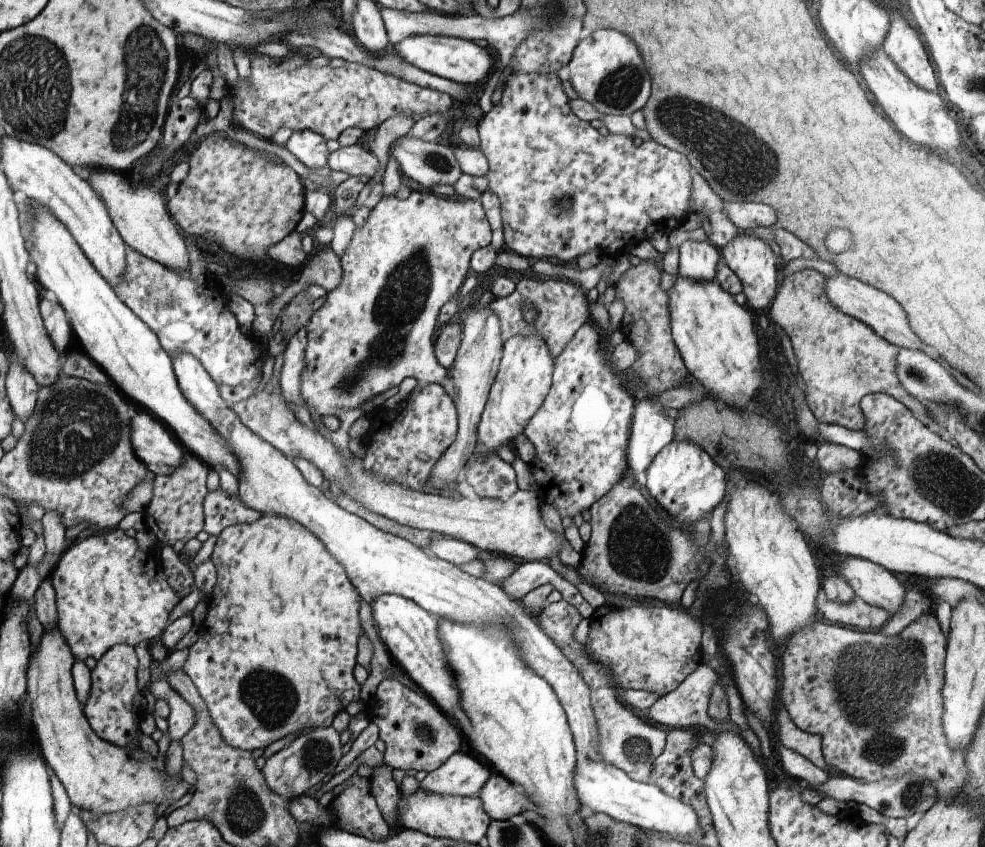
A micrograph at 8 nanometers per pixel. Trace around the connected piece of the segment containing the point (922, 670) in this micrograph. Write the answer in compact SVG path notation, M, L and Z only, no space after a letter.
M820 589L817 598L818 612L822 614L822 619L818 622L807 624L799 628L787 641L786 648L781 658L778 659L780 676L782 676L782 686L778 702L788 711L792 722L804 732L821 736L821 749L826 764L838 768L845 776L857 778L861 781L872 782L882 777L899 777L906 774L924 775L927 779L935 782L935 787L939 790L939 798L946 797L953 799L965 787L965 780L969 778L966 768L965 753L960 749L953 749L947 741L943 729L943 694L942 689L945 683L945 658L947 655L947 638L940 629L938 619L933 614L923 614L926 622L916 622L909 624L903 631L895 635L885 635L880 632L884 624L888 621L888 614L884 609L872 606L858 595L847 603L839 603L828 600L824 591Z

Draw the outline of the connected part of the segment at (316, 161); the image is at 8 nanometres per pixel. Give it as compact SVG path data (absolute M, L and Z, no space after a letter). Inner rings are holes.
M294 131L285 147L311 170L327 166L329 155L327 140L320 133L312 131Z

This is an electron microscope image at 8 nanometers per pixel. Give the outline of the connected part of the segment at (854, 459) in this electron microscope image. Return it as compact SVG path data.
M822 443L817 450L818 466L826 474L834 474L844 469L857 469L861 454L853 448L836 443Z

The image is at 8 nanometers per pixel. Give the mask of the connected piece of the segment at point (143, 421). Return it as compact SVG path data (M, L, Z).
M140 409L132 420L131 440L136 455L155 475L167 475L184 463L184 450L163 421Z

